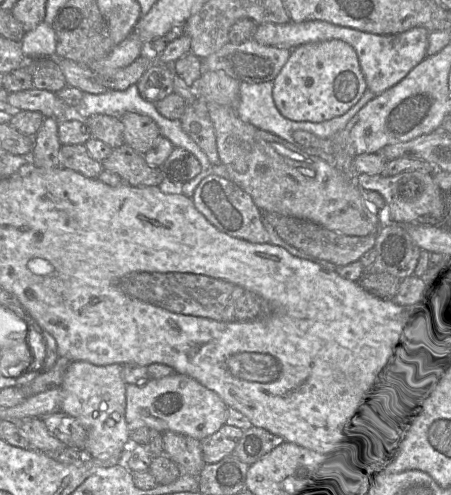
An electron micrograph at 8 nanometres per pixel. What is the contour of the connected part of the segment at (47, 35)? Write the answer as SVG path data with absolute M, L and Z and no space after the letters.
M42 22L26 32L20 43L27 60L55 58L56 36L52 25Z

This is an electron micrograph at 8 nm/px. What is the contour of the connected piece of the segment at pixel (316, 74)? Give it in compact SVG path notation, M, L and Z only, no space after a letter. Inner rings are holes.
M342 40L308 43L292 49L273 83L273 100L278 110L298 122L320 123L342 116L367 90L357 53Z

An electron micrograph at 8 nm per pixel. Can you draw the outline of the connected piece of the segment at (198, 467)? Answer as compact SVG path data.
M165 431L162 432L162 442L165 455L177 464L181 473L199 477L205 465L199 440L172 431Z

